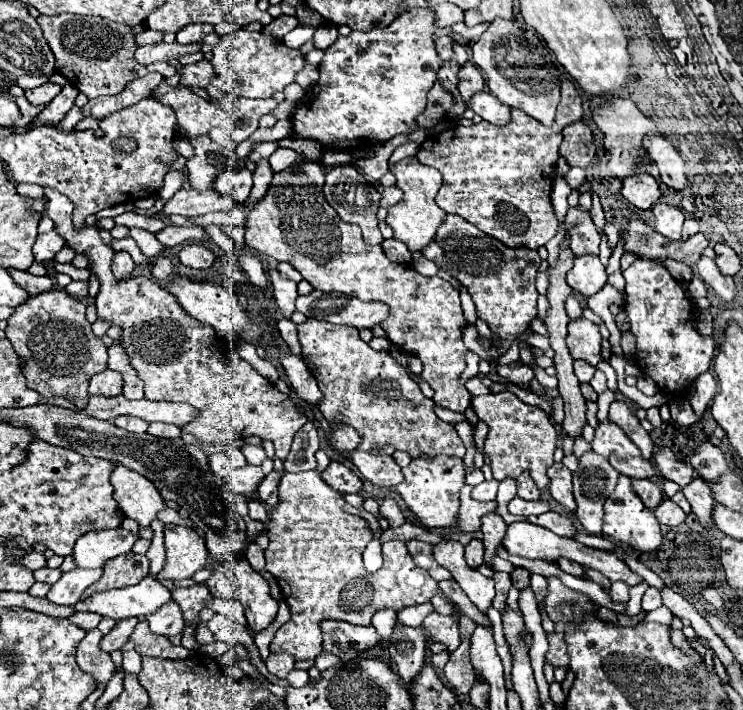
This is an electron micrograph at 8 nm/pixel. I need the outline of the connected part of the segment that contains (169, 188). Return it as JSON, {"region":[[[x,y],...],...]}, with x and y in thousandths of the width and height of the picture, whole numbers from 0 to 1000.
{"region":[[[252,238],[250,244],[245,244],[244,241],[227,241],[221,249],[221,259],[217,269],[213,273],[214,279],[209,289],[201,296],[183,293],[180,299],[199,304],[206,304],[211,301],[214,297],[218,296],[223,285],[229,282],[233,277],[233,275],[245,263],[248,246],[252,245]]]}

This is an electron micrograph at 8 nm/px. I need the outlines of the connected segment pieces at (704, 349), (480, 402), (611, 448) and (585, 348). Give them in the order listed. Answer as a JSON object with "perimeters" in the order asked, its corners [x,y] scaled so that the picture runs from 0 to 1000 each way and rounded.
{"perimeters":[[[[853,368],[843,382],[843,427],[840,438],[848,449],[848,466],[856,472],[856,508],[861,523],[878,531],[888,551],[923,554],[931,537],[953,523],[956,508],[961,503],[961,477],[945,475],[934,461],[937,432],[923,418],[913,396],[899,385],[891,370],[883,368]]],[[[657,554],[635,562],[635,573],[643,585],[643,590],[654,593],[659,607],[654,613],[651,638],[659,644],[659,658],[665,675],[676,677],[681,672],[697,672],[705,661],[713,663],[716,675],[727,689],[738,686],[735,661],[746,652],[743,641],[748,632],[751,610],[735,582],[724,573],[713,573],[694,562],[692,554]]],[[[810,593],[805,599],[797,621],[797,635],[818,644],[824,658],[848,675],[872,675],[883,669],[878,649],[867,646],[861,632],[824,593]]],[[[781,446],[778,452],[764,455],[764,492],[770,506],[783,506],[791,514],[802,517],[810,508],[808,500],[808,466],[805,458],[799,458],[797,452],[789,452],[786,446]]]]}

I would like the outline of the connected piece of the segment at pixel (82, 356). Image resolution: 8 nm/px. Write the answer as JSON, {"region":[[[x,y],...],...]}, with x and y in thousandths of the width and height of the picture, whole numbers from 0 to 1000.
{"region":[[[101,394],[87,404],[87,410],[70,407],[40,418],[32,432],[22,432],[8,463],[8,475],[30,511],[38,545],[51,551],[57,562],[86,559],[97,565],[102,576],[118,570],[118,537],[124,528],[143,520],[145,506],[143,486],[124,469],[124,461],[116,452],[116,430],[105,424],[114,418],[118,418],[118,397]]]}

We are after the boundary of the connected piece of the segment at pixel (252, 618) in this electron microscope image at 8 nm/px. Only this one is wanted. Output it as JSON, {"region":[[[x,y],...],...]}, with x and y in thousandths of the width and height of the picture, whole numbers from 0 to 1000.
{"region":[[[328,785],[307,787],[301,793],[285,793],[285,804],[288,807],[277,818],[277,827],[283,830],[283,835],[288,841],[315,841],[326,849],[331,858],[331,872],[334,872],[334,883],[339,892],[358,886],[369,875],[369,869],[374,863],[374,846],[369,846],[363,841],[361,818],[350,807],[345,807]]]}

